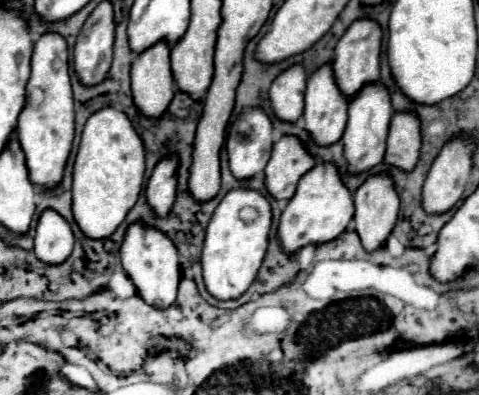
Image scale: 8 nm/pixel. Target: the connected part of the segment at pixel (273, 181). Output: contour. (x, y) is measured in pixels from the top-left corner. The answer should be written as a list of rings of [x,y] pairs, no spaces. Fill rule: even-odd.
[[[286,135],[272,147],[272,157],[264,169],[266,189],[276,201],[288,201],[296,193],[296,185],[304,173],[316,165],[314,157],[304,149],[304,145]]]

